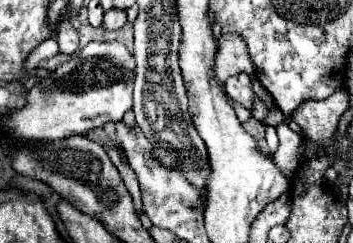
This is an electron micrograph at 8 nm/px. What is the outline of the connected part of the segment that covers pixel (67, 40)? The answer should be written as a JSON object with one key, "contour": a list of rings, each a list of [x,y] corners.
{"contour":[[[62,18],[60,20],[56,40],[60,44],[60,52],[66,52],[70,56],[78,52],[78,32],[72,28],[72,24],[70,24],[68,18]]]}

